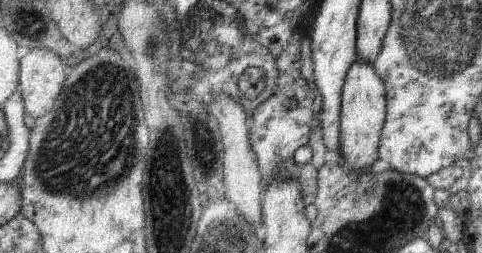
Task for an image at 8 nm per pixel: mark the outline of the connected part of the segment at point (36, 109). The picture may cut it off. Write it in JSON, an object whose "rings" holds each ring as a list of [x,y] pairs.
{"rings":[[[30,49],[21,61],[20,91],[26,113],[37,120],[53,110],[69,77],[65,64],[51,49]]]}

